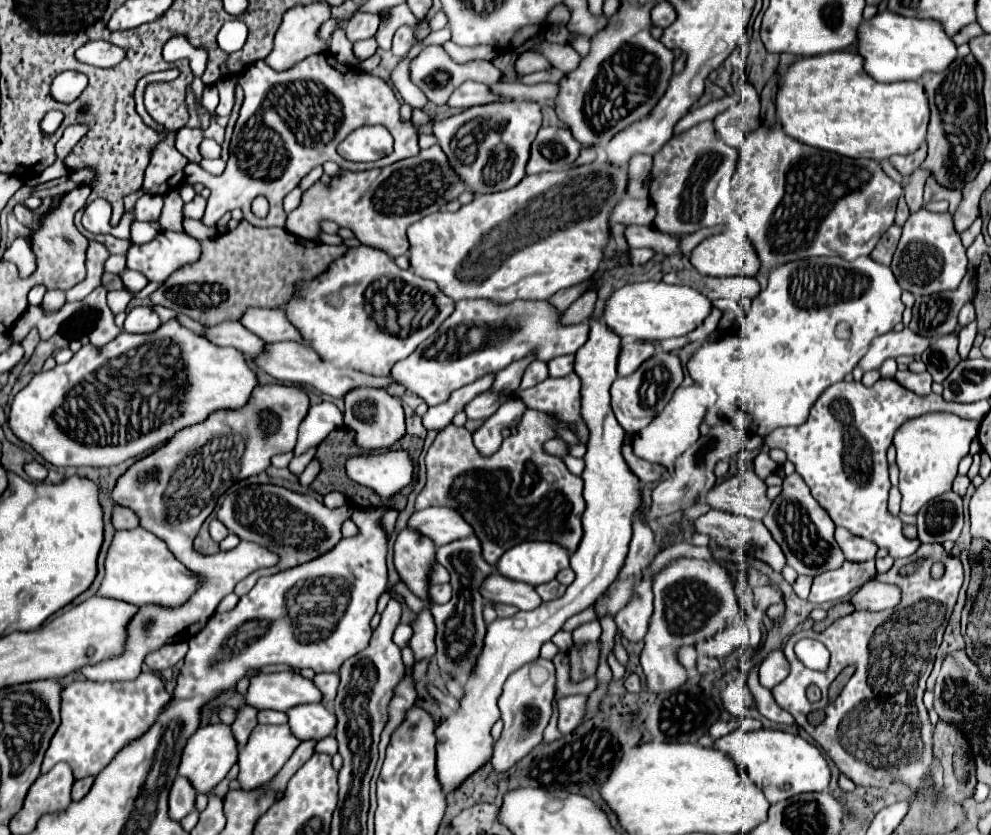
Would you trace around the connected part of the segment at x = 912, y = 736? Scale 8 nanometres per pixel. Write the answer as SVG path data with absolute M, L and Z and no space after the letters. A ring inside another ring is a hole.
M922 544L914 556L896 560L886 574L878 576L878 580L900 586L902 602L898 608L886 612L852 612L834 620L824 632L802 630L792 634L784 646L790 662L790 676L772 688L772 694L776 704L796 718L814 742L834 760L838 770L854 784L884 788L894 780L902 780L914 790L920 790L926 784L926 778L932 776L932 786L942 788L942 766L932 756L932 724L922 704L922 696L946 622L964 582L964 568L960 558L950 556L942 544ZM910 562L918 562L918 568L914 574L902 576L900 570ZM934 562L946 566L940 580L930 576ZM800 638L814 638L826 644L830 650L828 670L816 672L796 660L794 644ZM846 666L856 666L856 672L836 702L828 704L828 686ZM810 684L816 684L822 690L818 704L806 702L806 688ZM820 708L826 710L826 720L818 726L808 724L810 710Z

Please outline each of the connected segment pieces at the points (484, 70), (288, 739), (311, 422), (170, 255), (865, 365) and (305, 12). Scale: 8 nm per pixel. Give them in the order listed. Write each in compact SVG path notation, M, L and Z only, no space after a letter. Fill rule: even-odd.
M426 46L424 52L420 52L414 60L412 60L412 82L426 94L426 98L430 102L434 102L436 106L442 106L448 102L450 94L464 84L466 80L476 80L476 82L484 82L484 84L498 84L504 80L504 72L498 70L492 62L488 60L472 60L466 64L458 64L454 62L446 50L442 46Z
M286 724L284 726L256 726L248 738L248 744L238 754L240 790L250 792L250 790L262 788L264 784L270 784L270 780L282 770L282 766L288 762L288 758L292 756L298 744L300 740L290 732Z
M320 402L310 406L308 416L300 424L294 456L300 456L310 446L318 446L332 430L338 430L342 426L342 412L332 402Z
M162 230L146 244L134 244L128 250L126 268L142 272L148 282L162 282L182 264L192 264L200 256L200 246L188 234Z
M904 328L902 332L888 332L884 336L878 336L878 340L874 340L866 356L854 368L852 372L854 380L860 380L862 374L868 370L878 370L886 358L920 356L928 346L930 346L930 338L920 336L910 328Z
M316 2L310 6L298 6L298 8L292 8L290 12L286 12L286 16L282 18L282 24L276 32L274 48L264 58L266 64L278 72L284 72L284 70L290 70L292 66L296 66L298 62L302 62L304 58L308 58L312 54L328 52L328 42L318 38L318 30L328 18L330 18L330 6L322 4L322 2Z

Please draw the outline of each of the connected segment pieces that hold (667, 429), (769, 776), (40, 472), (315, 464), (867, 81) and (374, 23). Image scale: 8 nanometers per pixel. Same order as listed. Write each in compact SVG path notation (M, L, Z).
M680 386L672 400L666 404L666 408L662 410L662 414L658 418L654 418L644 430L636 432L632 436L632 450L638 458L642 460L648 460L648 462L654 462L654 464L662 464L666 468L670 468L670 464L674 464L674 460L690 446L694 444L694 440L698 440L700 432L700 424L702 424L702 418L708 410L708 398L706 398L706 392L700 388L700 386L690 386L690 388L684 388Z
M736 728L734 732L714 740L712 748L728 754L742 768L742 772L746 772L746 776L750 776L750 780L764 792L770 804L802 792L824 792L830 782L830 768L822 752L814 744L808 744L802 736L792 732L772 728L744 732L742 728Z
M28 462L28 464L24 466L24 472L26 472L28 478L34 480L34 482L42 482L42 480L46 478L46 474L48 474L48 470L46 470L42 464L38 464L38 462Z
M314 458L314 460L306 466L306 470L300 474L300 484L302 484L302 486L312 484L312 480L318 476L318 472L320 472L320 462Z
M830 52L794 60L778 72L774 104L778 122L790 138L820 150L850 158L872 158L878 162L894 154L914 152L926 138L926 124L930 116L926 94L920 82L876 82L864 72L862 58L856 52Z
M356 12L348 24L346 24L346 38L350 42L358 42L364 38L370 38L376 34L380 26L380 16L378 14L370 14L370 12Z

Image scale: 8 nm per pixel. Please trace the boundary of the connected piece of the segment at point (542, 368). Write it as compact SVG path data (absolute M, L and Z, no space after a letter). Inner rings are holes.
M534 360L534 362L526 368L526 372L524 372L524 376L522 376L520 390L526 390L526 388L530 388L530 386L534 386L534 384L546 380L546 378L548 378L548 366L546 366L546 362Z

